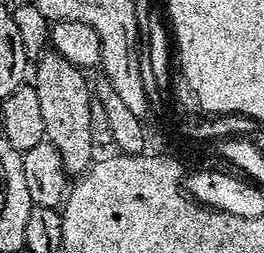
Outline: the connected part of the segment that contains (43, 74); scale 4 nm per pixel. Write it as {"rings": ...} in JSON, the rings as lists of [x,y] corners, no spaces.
{"rings":[[[45,52],[36,59],[37,71],[32,71],[31,85],[39,96],[39,104],[43,115],[43,128],[46,139],[59,152],[59,156],[65,165],[66,175],[80,176],[89,169],[95,158],[95,147],[91,138],[91,104],[94,99],[91,97],[91,82],[88,82],[86,71],[81,70],[71,60],[65,60],[56,52]]]}

